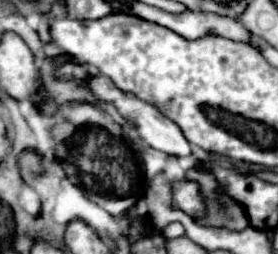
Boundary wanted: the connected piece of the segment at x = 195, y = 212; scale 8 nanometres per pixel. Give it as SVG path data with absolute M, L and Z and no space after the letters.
M181 182L179 188L173 190L173 202L177 208L185 210L193 218L199 218L205 214L205 204L203 198L199 196L199 188L195 182Z

